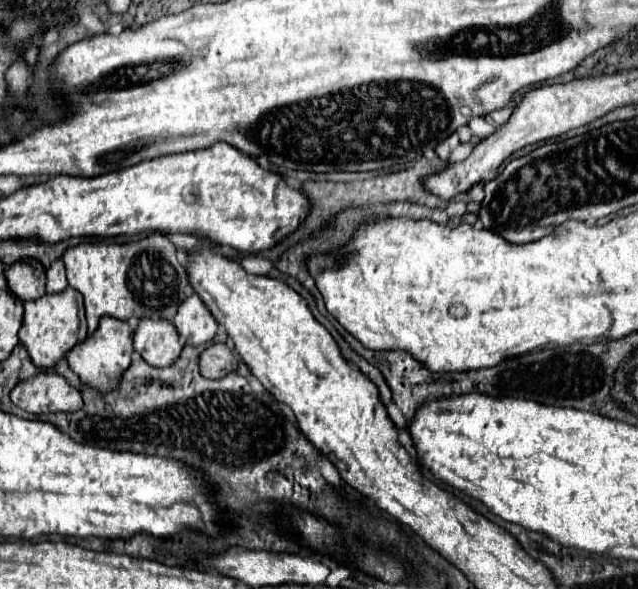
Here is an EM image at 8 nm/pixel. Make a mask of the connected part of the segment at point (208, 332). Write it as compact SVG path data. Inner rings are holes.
M191 295L185 299L185 303L181 303L173 323L177 327L182 346L207 345L217 333L217 321L199 295Z

